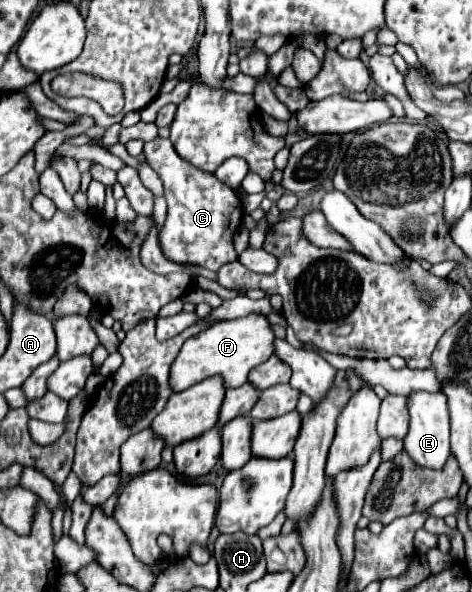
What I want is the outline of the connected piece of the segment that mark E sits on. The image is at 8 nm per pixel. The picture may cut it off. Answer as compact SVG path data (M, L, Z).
M412 393L408 397L410 431L404 439L404 449L416 465L426 469L442 469L450 457L450 413L444 393Z

